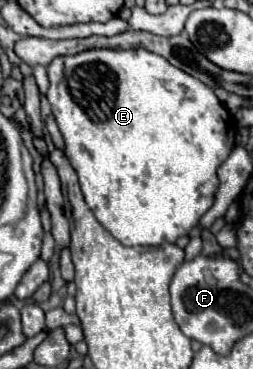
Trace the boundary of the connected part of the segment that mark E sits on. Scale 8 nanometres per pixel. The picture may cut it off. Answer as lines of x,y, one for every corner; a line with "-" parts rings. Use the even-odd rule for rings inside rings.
89,49
71,57
53,59
47,71
51,81
47,99
53,107
53,115
63,135
65,153
79,175
83,197
87,205
91,207
91,211
95,213
95,217
99,219
99,223
123,245
141,245
141,247
157,247
163,243
175,243
179,237
187,235
193,227
197,227
201,215
213,205
213,195
219,183
217,167
229,157
229,151
235,147
235,131
237,131
235,121
231,119
231,113
215,97
213,89
205,87
205,83
201,83
199,79
193,79
185,71
173,67
165,57
145,49

